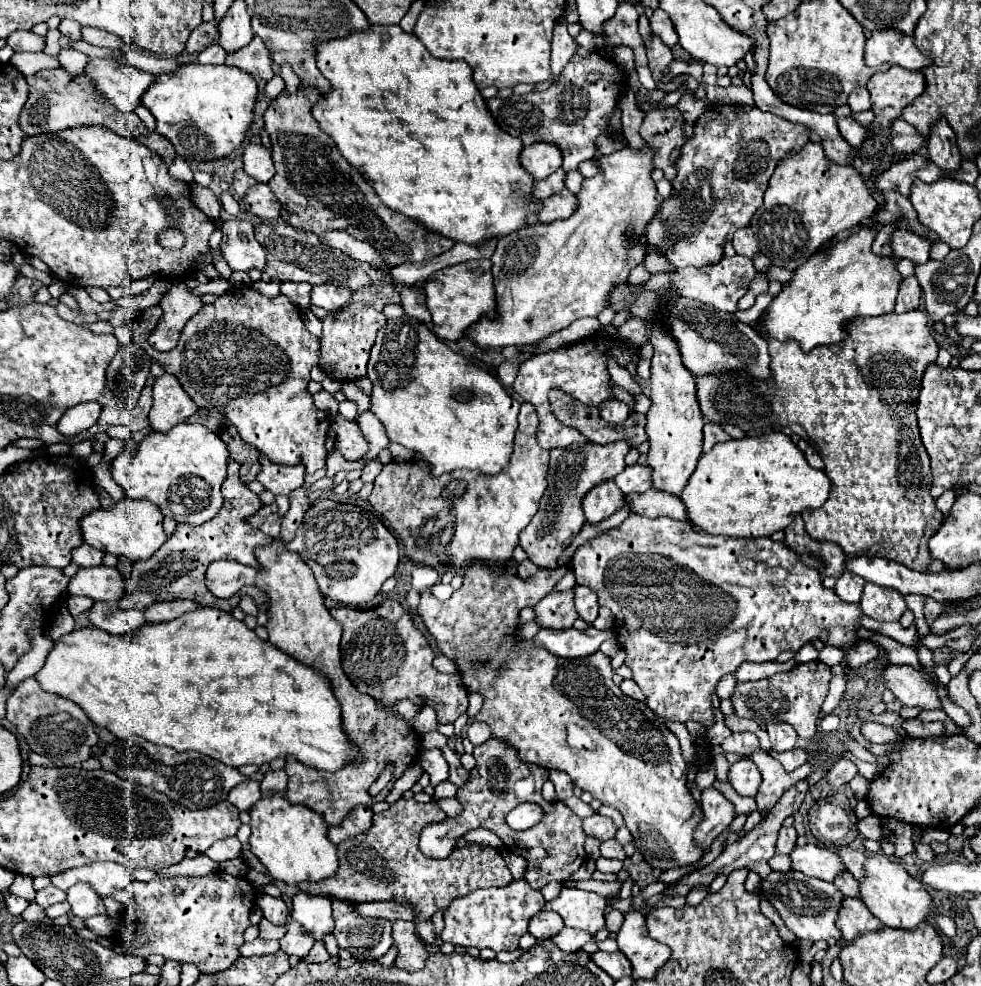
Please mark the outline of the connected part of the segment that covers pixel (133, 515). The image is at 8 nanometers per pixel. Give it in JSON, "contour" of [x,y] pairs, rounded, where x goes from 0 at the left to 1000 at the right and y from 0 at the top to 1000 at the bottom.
{"contour":[[[124,505],[118,507],[114,515],[100,515],[96,519],[90,519],[82,527],[86,550],[118,564],[128,564],[135,570],[153,566],[169,548],[169,542],[165,538],[165,519],[157,509],[153,507],[133,507]]]}

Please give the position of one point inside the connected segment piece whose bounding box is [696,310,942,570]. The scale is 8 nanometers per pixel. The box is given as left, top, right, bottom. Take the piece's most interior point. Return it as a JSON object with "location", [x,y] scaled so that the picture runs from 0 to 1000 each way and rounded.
{"location":[872,410]}

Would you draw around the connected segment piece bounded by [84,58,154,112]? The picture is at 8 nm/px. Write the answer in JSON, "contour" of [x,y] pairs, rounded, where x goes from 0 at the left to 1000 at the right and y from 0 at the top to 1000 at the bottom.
{"contour":[[[94,59],[86,73],[96,81],[98,89],[124,114],[137,114],[143,108],[147,93],[157,83],[157,75],[153,73],[104,59]]]}

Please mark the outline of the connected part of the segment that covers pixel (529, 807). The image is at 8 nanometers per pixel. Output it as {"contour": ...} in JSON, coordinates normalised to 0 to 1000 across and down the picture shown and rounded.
{"contour":[[[534,813],[518,826],[518,832],[516,832],[516,834],[518,834],[518,838],[522,838],[524,842],[534,842],[534,840],[544,838],[548,832],[552,832],[552,829],[554,822],[550,817],[540,815],[540,813]]]}

